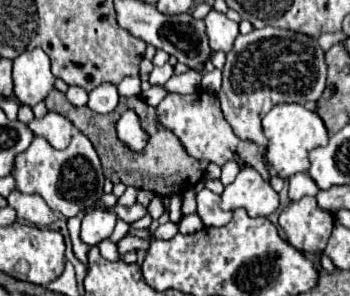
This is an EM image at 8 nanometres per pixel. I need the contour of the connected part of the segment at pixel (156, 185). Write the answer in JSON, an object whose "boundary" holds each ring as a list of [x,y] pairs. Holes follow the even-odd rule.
{"boundary":[[[53,89],[47,95],[45,105],[47,105],[49,111],[55,111],[55,113],[63,115],[65,119],[69,119],[85,137],[89,137],[89,141],[93,143],[93,147],[95,147],[95,151],[97,151],[97,155],[101,159],[105,177],[111,179],[113,183],[123,183],[123,185],[133,185],[137,189],[147,189],[147,191],[151,191],[155,195],[161,195],[161,197],[181,195],[187,189],[195,187],[203,179],[203,173],[205,173],[205,169],[209,165],[207,161],[197,161],[197,159],[189,157],[189,153],[185,153],[185,147],[181,145],[179,137],[169,133],[169,129],[165,129],[161,125],[161,121],[157,121],[157,107],[147,105],[141,97],[121,97],[119,105],[117,105],[117,109],[113,113],[101,115],[101,113],[93,113],[89,107],[75,107],[75,105],[71,105],[67,101],[65,93]],[[125,109],[137,111],[137,115],[141,117],[143,127],[149,133],[149,145],[141,153],[135,153],[135,151],[127,149],[117,139],[117,135],[111,133],[111,127],[117,121],[117,113],[121,113]]]}

